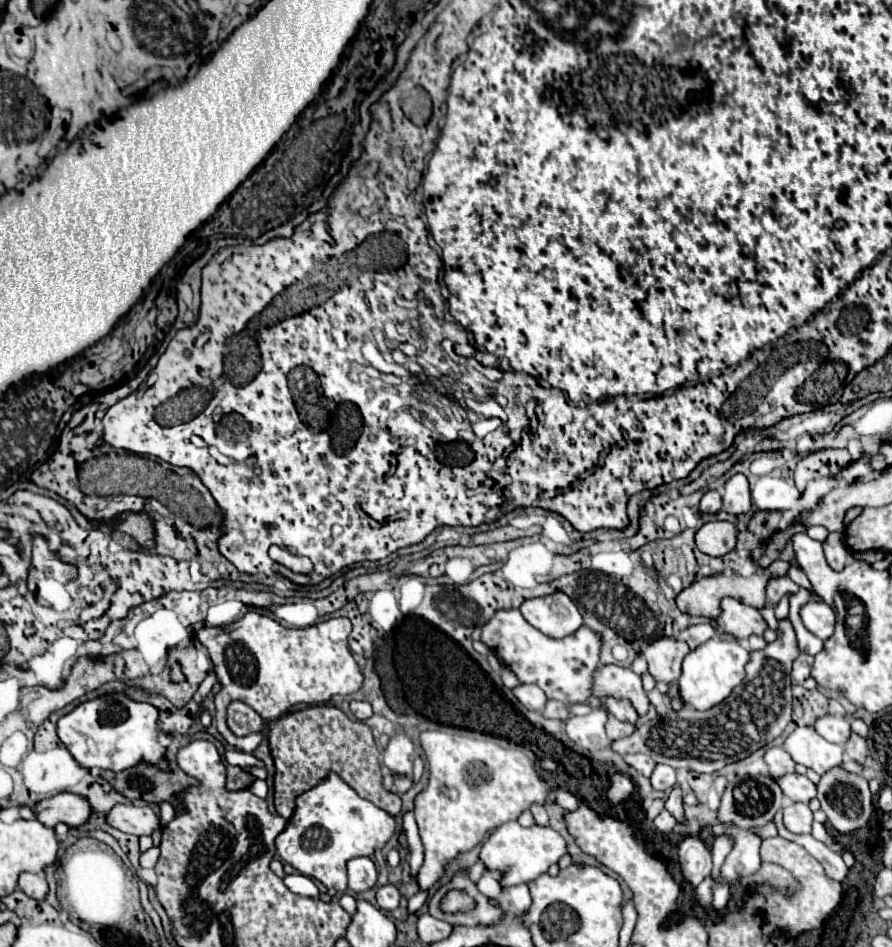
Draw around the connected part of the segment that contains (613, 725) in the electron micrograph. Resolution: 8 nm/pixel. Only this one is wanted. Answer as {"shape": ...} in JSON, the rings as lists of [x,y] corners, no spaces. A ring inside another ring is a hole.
{"shape":[[[612,714],[608,716],[608,724],[606,724],[606,732],[610,736],[610,740],[620,740],[620,738],[626,738],[634,732],[634,726],[632,724],[626,724],[626,722],[620,722],[616,718],[612,718]]]}

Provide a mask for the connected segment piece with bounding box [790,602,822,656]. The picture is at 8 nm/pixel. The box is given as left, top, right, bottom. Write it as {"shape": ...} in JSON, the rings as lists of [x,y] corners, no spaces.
{"shape":[[[790,602],[790,622],[792,622],[792,626],[794,626],[794,632],[796,632],[796,638],[798,638],[800,650],[806,652],[806,654],[816,656],[816,654],[822,650],[822,642],[818,640],[818,636],[814,636],[810,630],[804,628],[804,624],[800,622],[798,610],[800,610],[800,606],[794,604],[794,602]]]}

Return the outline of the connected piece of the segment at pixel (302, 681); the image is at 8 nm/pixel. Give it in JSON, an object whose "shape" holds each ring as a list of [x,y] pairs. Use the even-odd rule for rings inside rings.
{"shape":[[[248,612],[222,628],[202,628],[196,640],[206,646],[222,684],[222,690],[216,694],[216,728],[222,738],[242,752],[254,752],[264,740],[264,732],[244,738],[230,732],[226,708],[234,700],[252,706],[264,724],[268,724],[300,706],[318,706],[330,702],[334,694],[358,692],[364,678],[348,648],[350,630],[352,624],[348,618],[332,618],[298,630],[286,628],[258,612]]]}

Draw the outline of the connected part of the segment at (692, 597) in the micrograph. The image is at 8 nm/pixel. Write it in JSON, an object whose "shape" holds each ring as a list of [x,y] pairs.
{"shape":[[[776,560],[772,562],[768,568],[764,568],[762,574],[752,574],[750,578],[742,578],[738,574],[732,574],[732,576],[714,576],[714,578],[702,578],[702,580],[696,580],[692,586],[688,586],[686,590],[682,590],[676,598],[676,604],[682,612],[690,614],[690,616],[704,616],[704,618],[718,618],[722,614],[720,610],[720,602],[722,598],[730,596],[730,598],[736,598],[740,600],[742,604],[746,606],[752,606],[752,608],[764,608],[766,606],[766,584],[768,580],[772,578],[778,578],[778,576],[786,576],[790,566],[794,562],[784,562],[784,560]]]}

